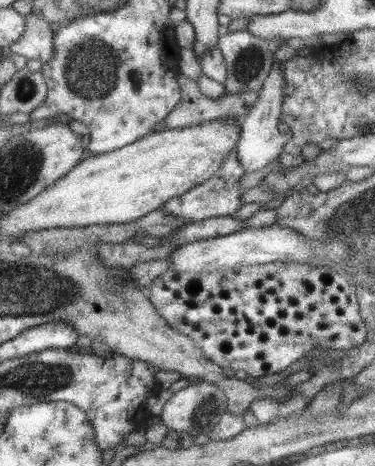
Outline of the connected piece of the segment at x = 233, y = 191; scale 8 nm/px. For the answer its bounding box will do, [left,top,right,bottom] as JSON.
[163,149,244,223]

